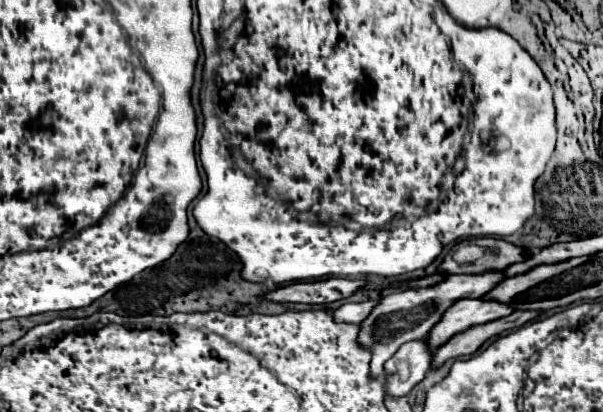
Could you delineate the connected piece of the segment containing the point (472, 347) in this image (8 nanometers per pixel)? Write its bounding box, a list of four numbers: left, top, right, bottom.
[431,310,541,370]

